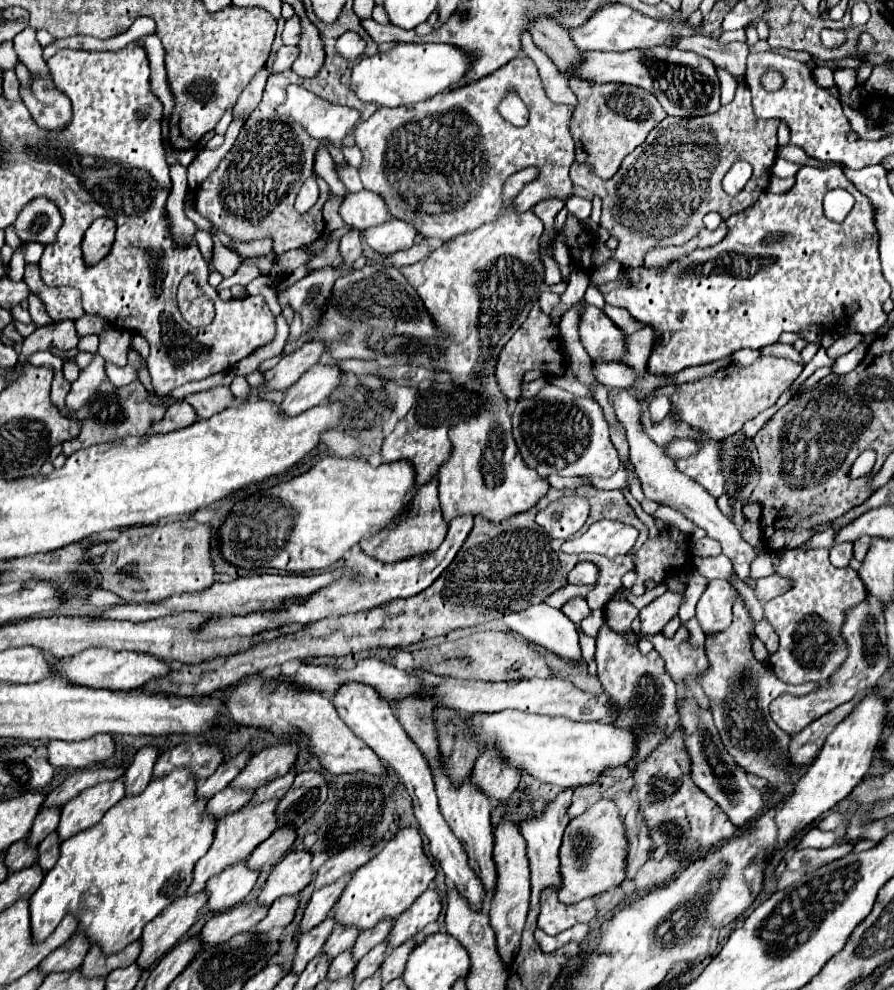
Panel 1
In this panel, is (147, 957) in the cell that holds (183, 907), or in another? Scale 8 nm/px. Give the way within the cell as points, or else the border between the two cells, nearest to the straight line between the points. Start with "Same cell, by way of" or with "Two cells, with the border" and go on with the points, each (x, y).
Same cell, by way of (160, 927), (151, 943)

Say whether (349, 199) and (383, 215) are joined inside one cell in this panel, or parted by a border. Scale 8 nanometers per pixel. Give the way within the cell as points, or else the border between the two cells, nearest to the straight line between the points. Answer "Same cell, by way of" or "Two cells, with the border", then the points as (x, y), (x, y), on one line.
Same cell, by way of (367, 204)

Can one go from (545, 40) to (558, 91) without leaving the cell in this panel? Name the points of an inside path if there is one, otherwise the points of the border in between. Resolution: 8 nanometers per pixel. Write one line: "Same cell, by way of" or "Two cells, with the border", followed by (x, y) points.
Two cells, with the border (528, 30), (532, 35), (534, 44), (552, 59), (552, 62), (561, 73), (568, 75)

